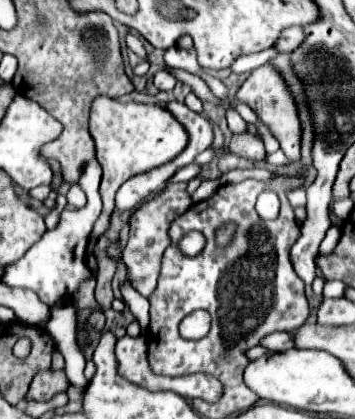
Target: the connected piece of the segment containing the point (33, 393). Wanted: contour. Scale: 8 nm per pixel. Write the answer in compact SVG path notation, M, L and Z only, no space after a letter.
M42 371L38 373L32 383L30 383L30 391L26 395L26 399L32 401L48 401L52 399L58 391L66 391L68 387L68 379L64 375L64 371Z

